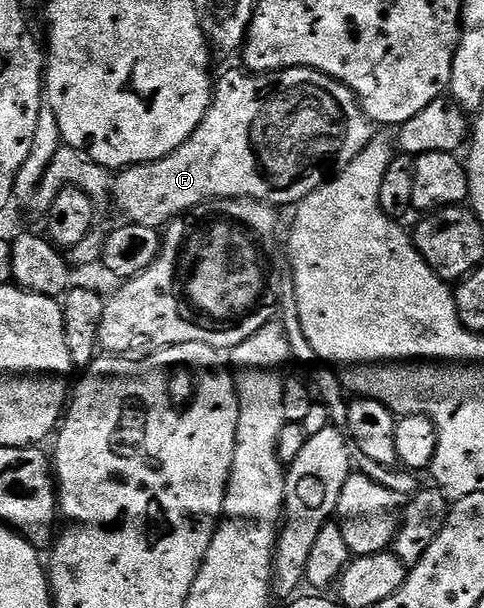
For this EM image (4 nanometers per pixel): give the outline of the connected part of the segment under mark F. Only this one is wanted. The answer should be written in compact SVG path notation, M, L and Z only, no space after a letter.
M310 67L264 73L229 71L216 80L213 100L199 129L167 157L124 168L118 174L121 176L113 179L111 199L114 204L117 202L128 222L158 229L210 199L257 199L270 205L296 205L347 169L373 140L374 134L374 124L365 116L351 88L327 73Z

